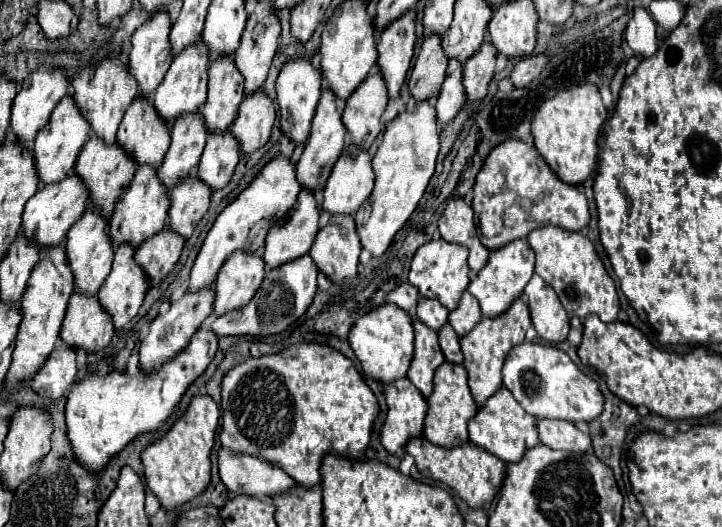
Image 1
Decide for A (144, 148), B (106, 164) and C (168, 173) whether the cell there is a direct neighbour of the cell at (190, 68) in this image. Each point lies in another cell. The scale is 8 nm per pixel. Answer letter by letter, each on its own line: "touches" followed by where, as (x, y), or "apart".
A: touches (158, 112)
B: apart
C: touches (185, 114)

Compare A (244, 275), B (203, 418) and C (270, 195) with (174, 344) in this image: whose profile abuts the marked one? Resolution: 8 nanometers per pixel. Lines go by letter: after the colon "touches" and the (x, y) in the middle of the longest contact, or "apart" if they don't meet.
A: touches (214, 297)
B: apart
C: touches (200, 289)

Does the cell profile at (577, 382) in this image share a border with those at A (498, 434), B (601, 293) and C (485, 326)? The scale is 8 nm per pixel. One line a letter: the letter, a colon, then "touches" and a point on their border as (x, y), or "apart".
A: touches (518, 402)
B: apart
C: touches (505, 360)

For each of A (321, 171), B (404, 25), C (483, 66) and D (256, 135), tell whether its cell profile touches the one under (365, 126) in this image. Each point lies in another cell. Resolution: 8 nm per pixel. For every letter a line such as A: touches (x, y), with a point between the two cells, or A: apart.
A: touches (343, 123)
B: touches (385, 84)
C: apart
D: apart

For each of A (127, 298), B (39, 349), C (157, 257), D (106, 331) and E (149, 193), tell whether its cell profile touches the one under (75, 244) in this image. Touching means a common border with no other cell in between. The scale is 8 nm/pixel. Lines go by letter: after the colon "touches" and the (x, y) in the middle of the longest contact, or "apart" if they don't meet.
A: touches (108, 274)
B: touches (68, 268)
C: apart
D: touches (83, 295)
E: touches (109, 236)

